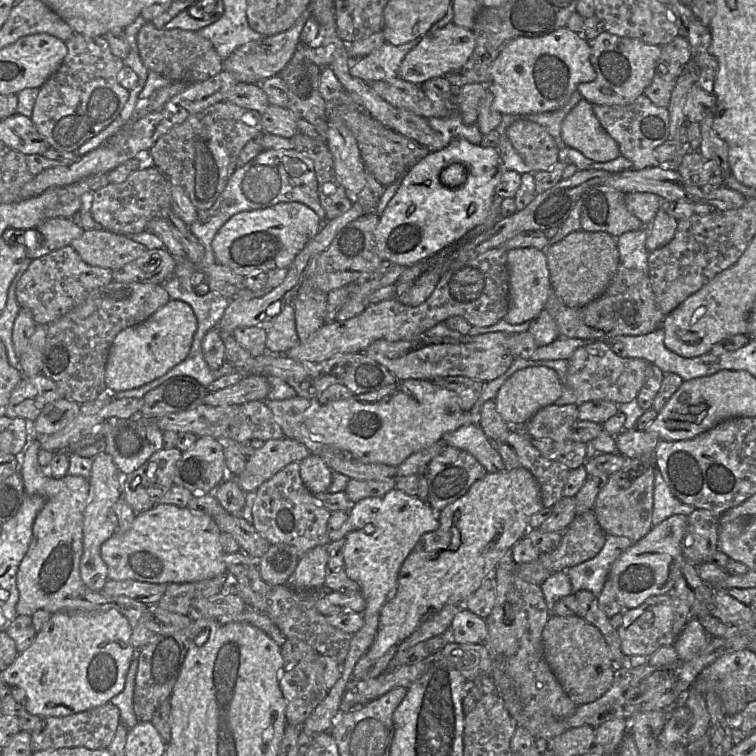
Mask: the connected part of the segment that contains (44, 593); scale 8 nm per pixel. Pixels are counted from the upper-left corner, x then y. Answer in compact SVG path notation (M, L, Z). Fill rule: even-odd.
M66 398L45 405L32 422L32 433L36 437L30 439L22 451L15 455L23 478L25 493L39 495L44 499L44 505L33 523L31 542L16 575L16 585L19 591L19 599L15 607L16 614L32 616L39 609L51 614L59 611L100 612L115 609L129 622L132 631L131 644L135 651L159 635L146 627L146 621L150 618L149 606L127 596L107 596L102 592L94 592L86 587L80 577L83 514L90 499L89 480L82 476L69 474L61 478L54 478L38 463L40 444L37 435L52 435L61 431L78 415L79 408L80 404Z

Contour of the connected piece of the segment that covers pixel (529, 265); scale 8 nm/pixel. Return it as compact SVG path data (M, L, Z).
M516 248L507 251L509 308L504 319L510 324L531 322L545 309L552 292L550 272L545 250Z

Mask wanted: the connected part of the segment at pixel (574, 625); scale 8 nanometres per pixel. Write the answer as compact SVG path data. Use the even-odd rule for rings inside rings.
M552 615L543 629L542 645L546 662L577 706L595 701L610 688L614 668L608 645L599 629L583 618Z

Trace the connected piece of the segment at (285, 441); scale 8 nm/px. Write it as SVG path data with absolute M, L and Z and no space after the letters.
M290 438L271 439L247 457L245 469L236 476L226 475L225 479L233 479L244 493L256 491L265 481L292 462L301 462L310 455L310 451L301 443Z

